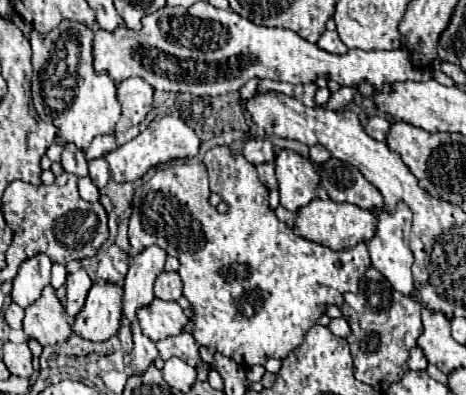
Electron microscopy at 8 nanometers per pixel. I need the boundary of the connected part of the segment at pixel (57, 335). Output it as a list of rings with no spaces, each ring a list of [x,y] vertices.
[[[47,286],[41,298],[25,310],[23,330],[29,338],[39,340],[41,346],[65,342],[73,334],[65,306],[53,286]]]

